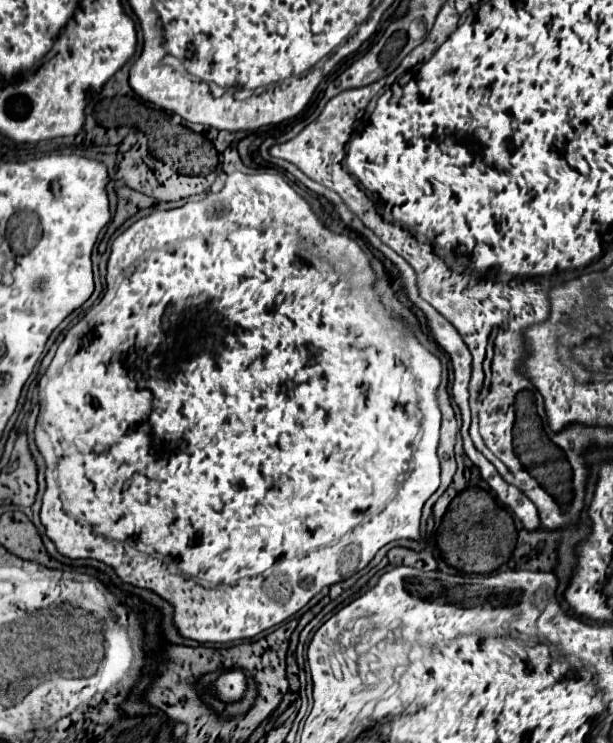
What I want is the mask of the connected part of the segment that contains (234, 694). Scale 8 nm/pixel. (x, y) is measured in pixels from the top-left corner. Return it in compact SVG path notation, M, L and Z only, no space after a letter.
M231 670L231 672L225 672L223 676L219 676L219 680L213 684L213 692L225 700L225 702L233 702L233 700L239 700L245 692L245 684L247 684L247 678L241 670Z

